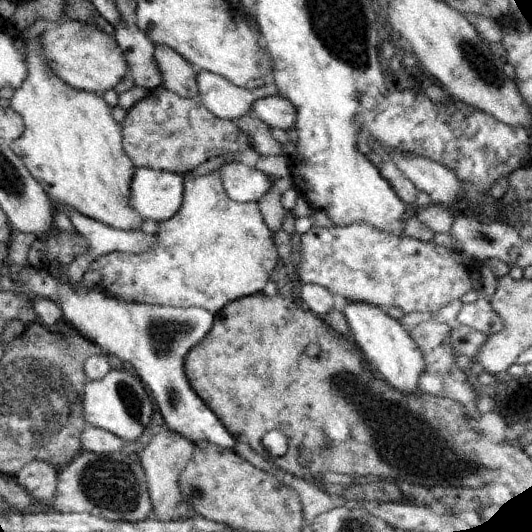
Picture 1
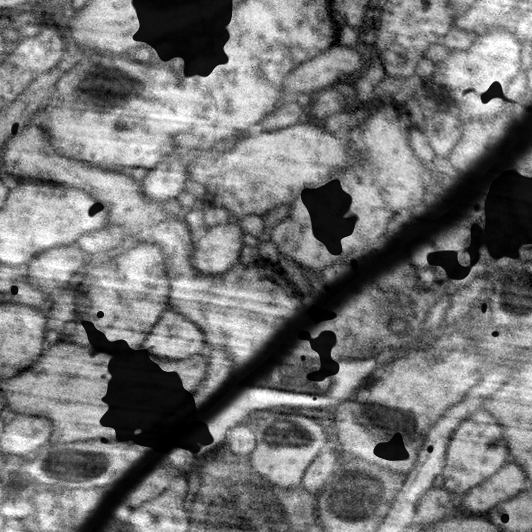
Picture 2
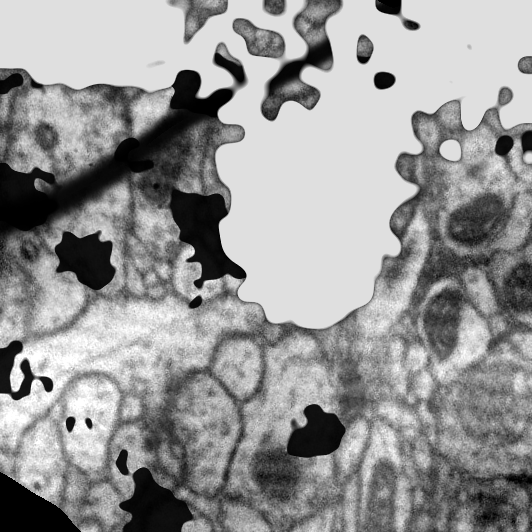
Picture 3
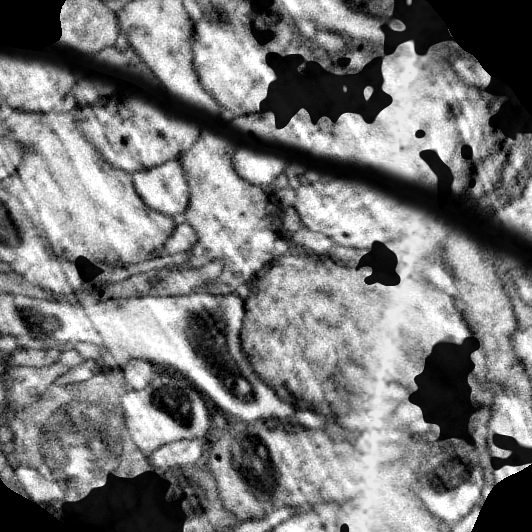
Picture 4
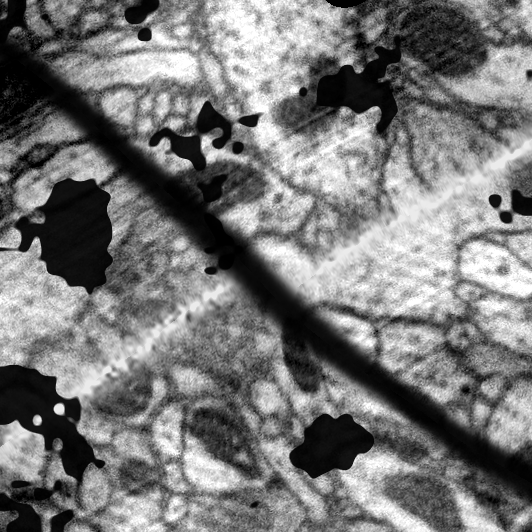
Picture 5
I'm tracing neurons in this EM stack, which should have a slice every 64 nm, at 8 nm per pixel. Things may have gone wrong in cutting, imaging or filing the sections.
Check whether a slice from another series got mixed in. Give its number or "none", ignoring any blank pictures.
none

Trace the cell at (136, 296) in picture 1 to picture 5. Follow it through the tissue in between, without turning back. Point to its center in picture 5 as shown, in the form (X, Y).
(402, 263)

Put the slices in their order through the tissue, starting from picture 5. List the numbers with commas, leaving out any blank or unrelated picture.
5, 3, 4, 2, 1

